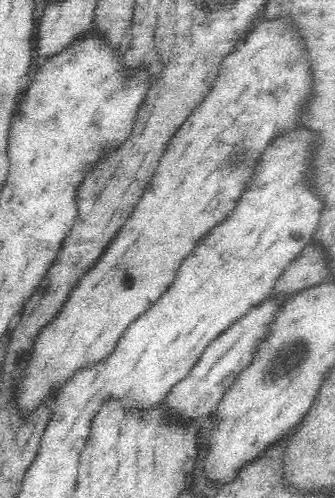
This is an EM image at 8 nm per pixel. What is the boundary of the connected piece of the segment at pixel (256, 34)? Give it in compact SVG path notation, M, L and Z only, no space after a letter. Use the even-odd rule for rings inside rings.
M285 19L255 22L247 32L246 40L237 43L236 48L221 59L211 91L199 103L199 107L191 111L189 119L183 121L175 137L171 138L150 184L127 218L127 223L107 246L99 262L82 275L65 307L37 336L29 365L16 389L18 405L22 409L33 409L39 405L47 397L49 389L59 389L77 369L105 359L131 323L169 289L181 261L193 251L193 245L199 243L236 206L245 190L245 183L251 179L255 165L267 147L267 141L271 141L283 129L297 127L297 121L293 119L299 117L299 105L303 103L303 97L309 95L309 83L311 77L305 51L299 45L295 29L287 25ZM239 149L247 151L245 165L239 165L233 171L227 161L229 155Z

